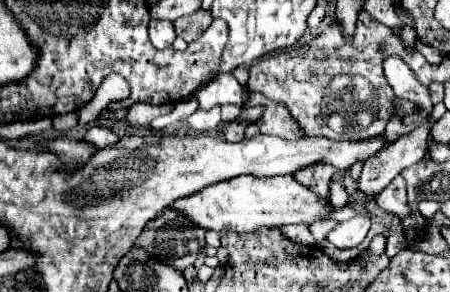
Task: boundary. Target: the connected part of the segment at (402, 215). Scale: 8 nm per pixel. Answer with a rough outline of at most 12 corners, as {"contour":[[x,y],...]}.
{"contour":[[405,179],[391,181],[375,197],[387,213],[409,217]]}

